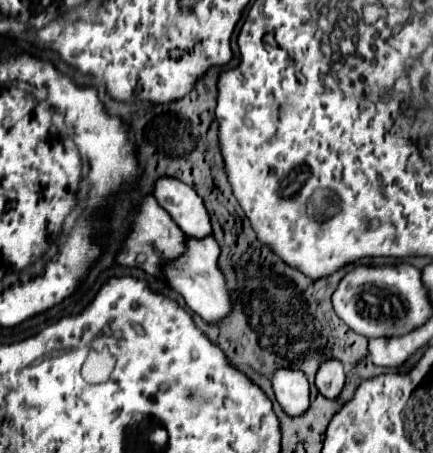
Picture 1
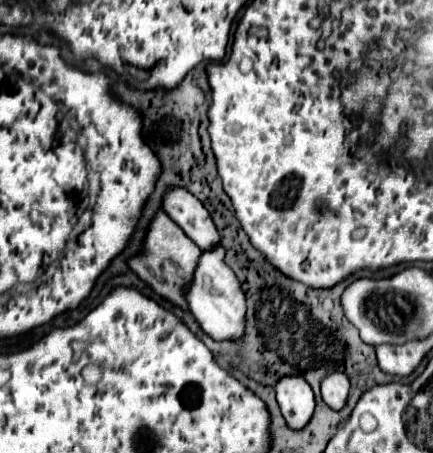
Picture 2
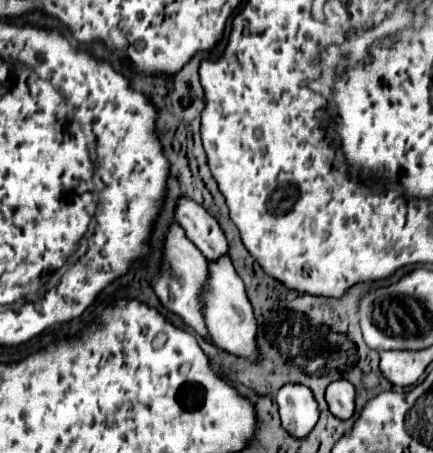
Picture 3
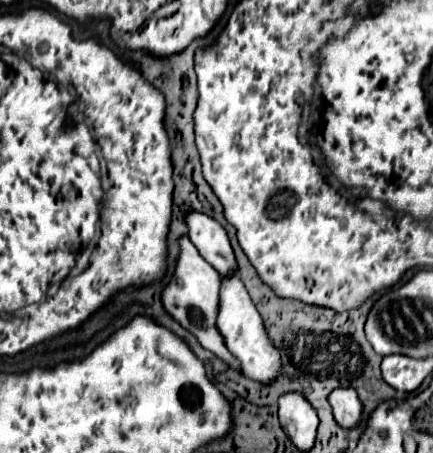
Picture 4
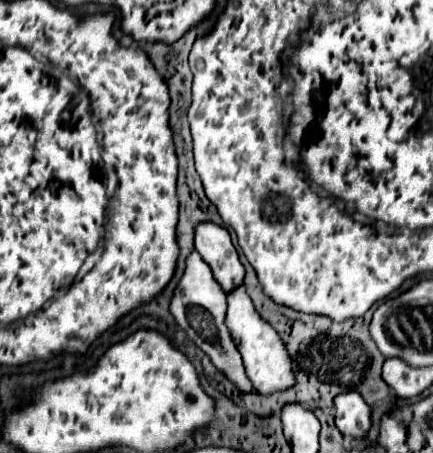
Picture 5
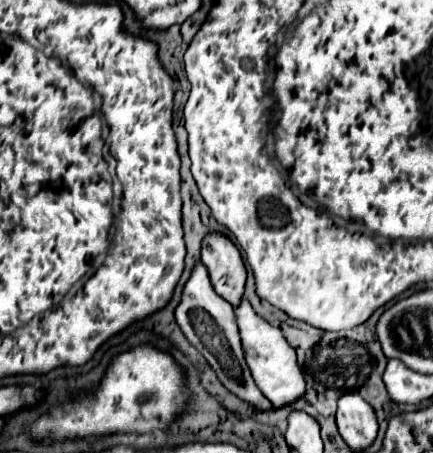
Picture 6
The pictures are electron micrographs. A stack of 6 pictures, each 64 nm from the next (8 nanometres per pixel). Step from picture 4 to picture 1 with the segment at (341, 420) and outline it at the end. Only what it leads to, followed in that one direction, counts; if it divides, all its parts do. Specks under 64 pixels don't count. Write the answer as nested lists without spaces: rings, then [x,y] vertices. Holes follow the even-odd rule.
[[[338,360],[324,362],[316,374],[316,388],[324,398],[330,398],[330,400],[336,400],[340,396],[344,382],[346,382],[346,374]]]

